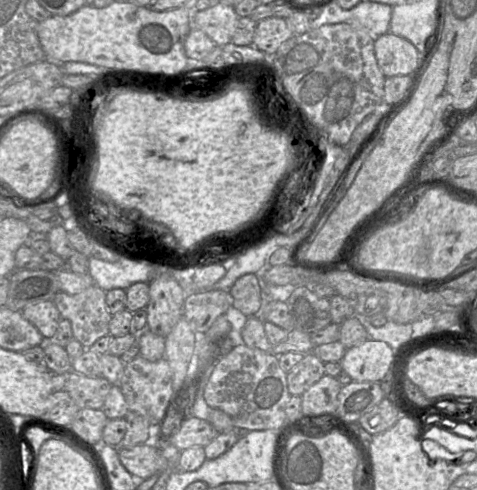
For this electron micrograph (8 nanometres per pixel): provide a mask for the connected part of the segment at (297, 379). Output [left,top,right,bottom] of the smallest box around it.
[287,353,324,396]

